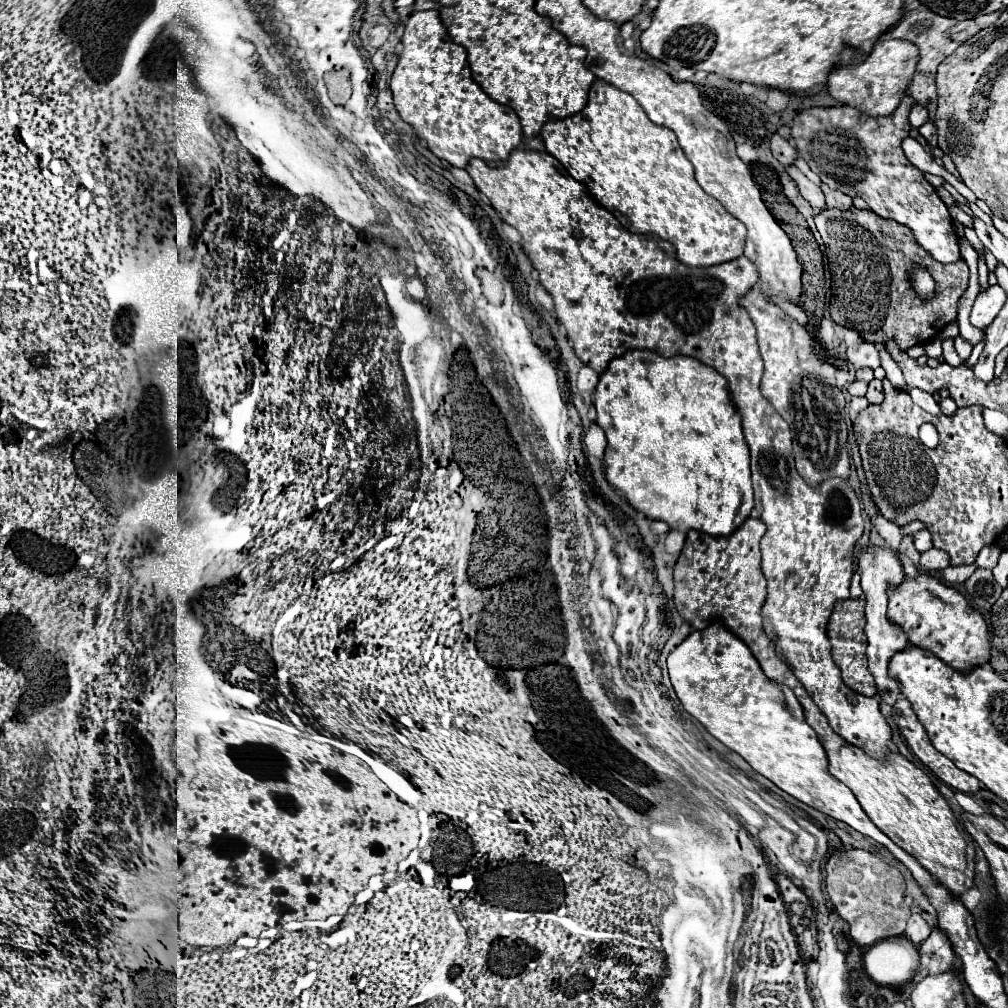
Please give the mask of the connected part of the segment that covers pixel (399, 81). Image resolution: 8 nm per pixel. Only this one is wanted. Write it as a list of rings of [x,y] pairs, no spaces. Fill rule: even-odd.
[[[426,10],[426,12],[412,12],[402,36],[402,54],[396,64],[396,70],[390,78],[390,90],[394,96],[394,106],[404,122],[408,122],[420,138],[428,142],[428,148],[434,156],[440,160],[450,162],[456,168],[466,168],[470,158],[480,158],[488,162],[506,160],[510,152],[520,144],[522,140],[522,128],[520,118],[516,112],[508,106],[502,106],[494,102],[482,88],[472,80],[470,66],[466,62],[466,50],[460,48],[456,42],[450,40],[448,30],[444,28],[442,20],[438,20],[438,12]]]

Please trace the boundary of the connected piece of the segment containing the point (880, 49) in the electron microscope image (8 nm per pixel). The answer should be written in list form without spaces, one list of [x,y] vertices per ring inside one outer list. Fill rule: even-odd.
[[[878,40],[862,64],[838,68],[828,76],[828,94],[840,104],[858,108],[866,116],[890,116],[906,96],[918,60],[920,56],[914,44],[906,40]]]

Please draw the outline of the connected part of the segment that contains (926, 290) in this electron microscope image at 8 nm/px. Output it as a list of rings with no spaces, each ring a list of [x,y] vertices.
[[[914,266],[914,270],[912,270],[912,286],[914,286],[914,288],[916,288],[916,292],[918,292],[918,294],[922,294],[922,296],[932,294],[932,292],[934,292],[934,288],[936,288],[936,284],[934,284],[932,276],[930,276],[926,270],[918,268],[918,266]]]

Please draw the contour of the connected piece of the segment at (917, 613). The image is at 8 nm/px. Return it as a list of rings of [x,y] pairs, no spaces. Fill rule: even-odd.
[[[920,574],[914,580],[906,578],[898,588],[888,590],[888,618],[908,634],[912,646],[932,652],[958,672],[970,672],[992,658],[982,614],[972,610],[958,590],[948,588],[930,574]]]

